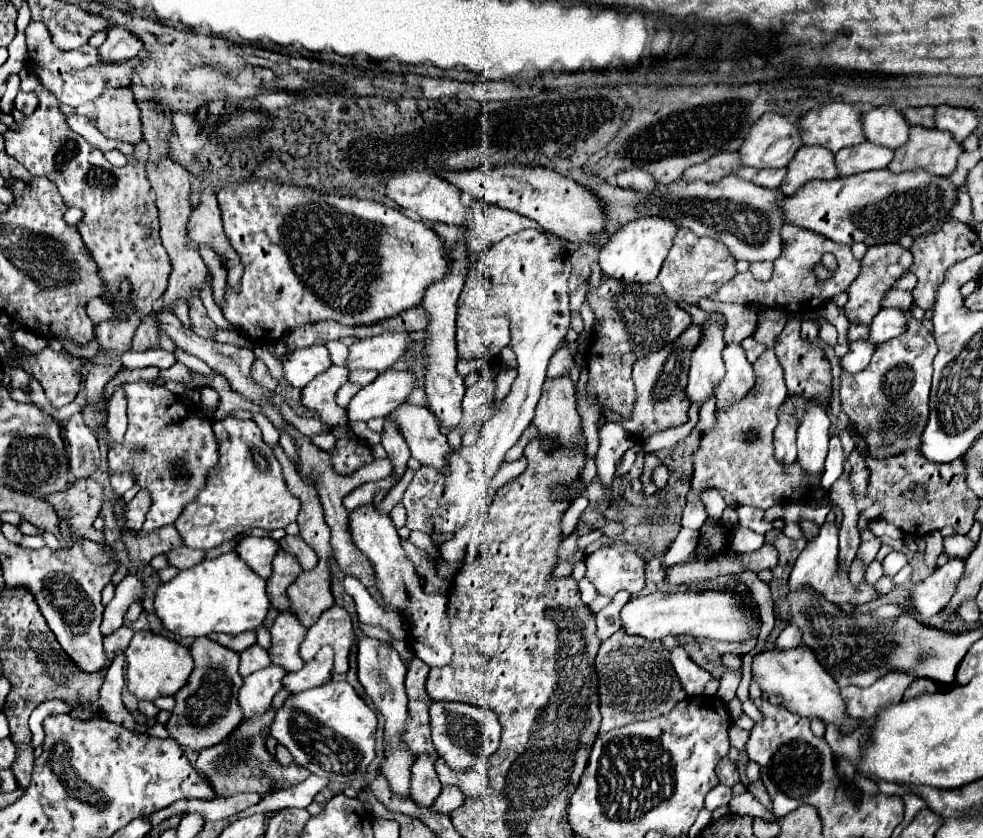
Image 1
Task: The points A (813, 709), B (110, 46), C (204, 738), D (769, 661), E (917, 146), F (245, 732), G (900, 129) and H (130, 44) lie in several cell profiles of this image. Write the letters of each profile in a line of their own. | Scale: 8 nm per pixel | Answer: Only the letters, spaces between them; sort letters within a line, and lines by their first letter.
A D
B H
C
E
F
G

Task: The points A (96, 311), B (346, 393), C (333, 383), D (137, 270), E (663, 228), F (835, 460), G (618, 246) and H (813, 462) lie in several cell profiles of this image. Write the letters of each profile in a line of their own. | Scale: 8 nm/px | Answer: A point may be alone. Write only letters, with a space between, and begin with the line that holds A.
A
B
C
D
E G
F
H

